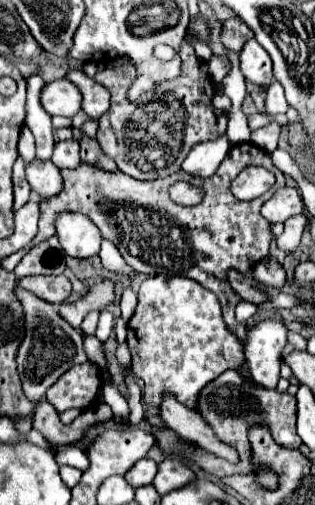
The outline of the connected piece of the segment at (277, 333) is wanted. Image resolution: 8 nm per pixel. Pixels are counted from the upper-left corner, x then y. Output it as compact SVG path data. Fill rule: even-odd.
M264 320L250 330L246 360L254 382L264 388L276 388L278 384L286 334L288 328L280 320Z

